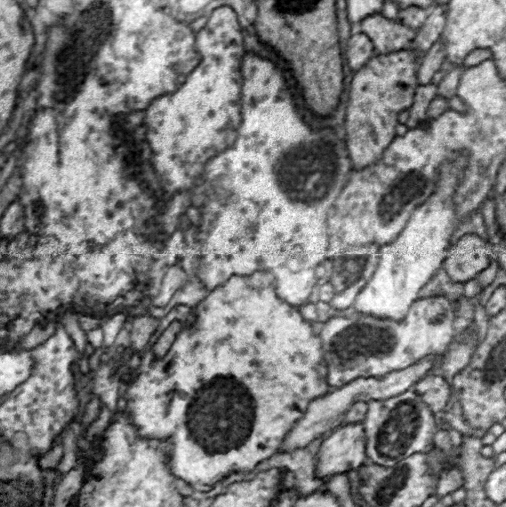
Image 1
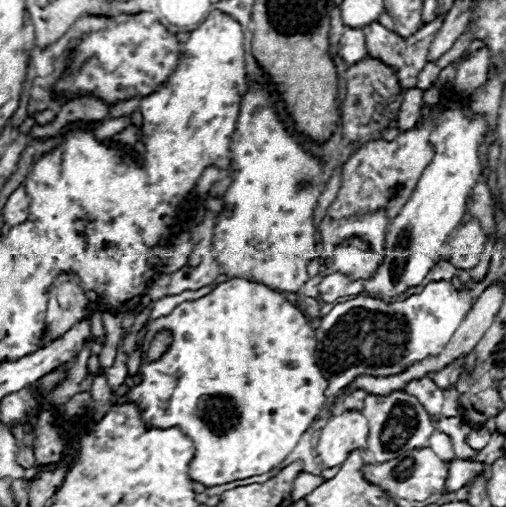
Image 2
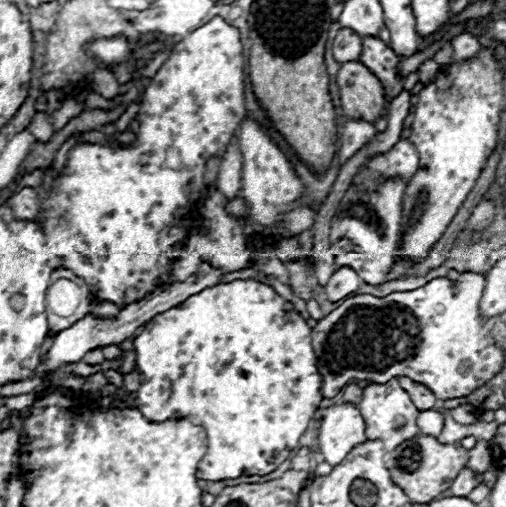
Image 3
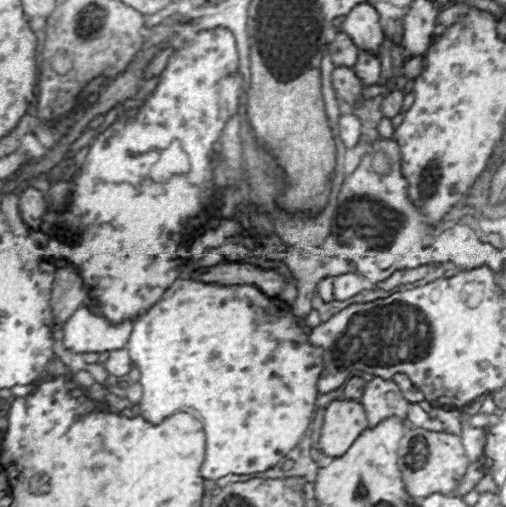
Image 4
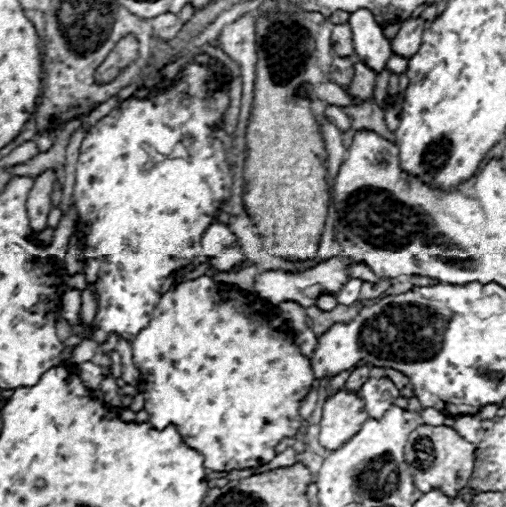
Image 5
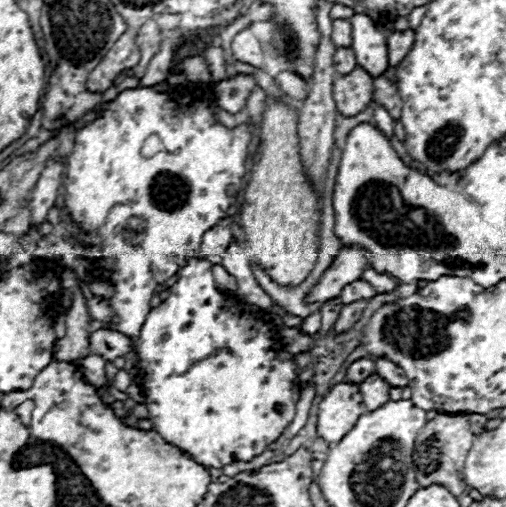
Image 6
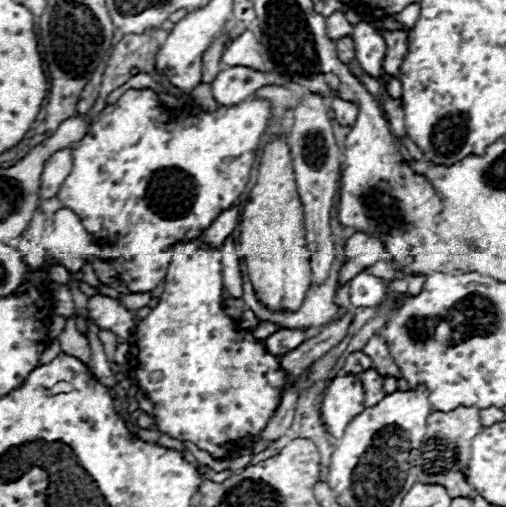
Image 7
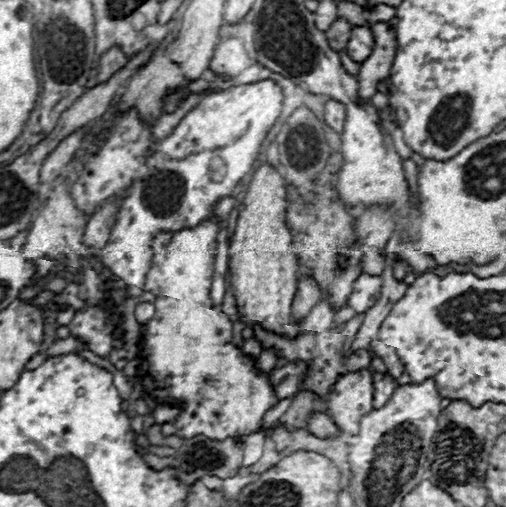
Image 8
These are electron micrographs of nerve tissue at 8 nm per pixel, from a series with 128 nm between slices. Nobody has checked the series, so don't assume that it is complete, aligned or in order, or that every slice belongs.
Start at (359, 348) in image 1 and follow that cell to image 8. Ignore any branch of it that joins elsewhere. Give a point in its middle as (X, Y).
(464, 336)

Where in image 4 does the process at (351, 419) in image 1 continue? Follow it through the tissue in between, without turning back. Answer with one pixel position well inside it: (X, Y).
(354, 389)

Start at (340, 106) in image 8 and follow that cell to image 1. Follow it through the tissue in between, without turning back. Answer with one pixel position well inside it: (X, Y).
(389, 37)

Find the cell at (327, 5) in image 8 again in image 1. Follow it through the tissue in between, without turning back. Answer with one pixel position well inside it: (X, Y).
(360, 48)

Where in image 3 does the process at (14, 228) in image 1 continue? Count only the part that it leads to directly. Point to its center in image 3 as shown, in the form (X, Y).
(24, 206)

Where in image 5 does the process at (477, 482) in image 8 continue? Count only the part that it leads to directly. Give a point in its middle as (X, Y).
(438, 456)

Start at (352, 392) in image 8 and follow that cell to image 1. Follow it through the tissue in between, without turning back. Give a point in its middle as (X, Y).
(345, 449)

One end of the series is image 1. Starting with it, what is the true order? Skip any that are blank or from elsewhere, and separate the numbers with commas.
1, 2, 3, 4, 5, 6, 7, 8

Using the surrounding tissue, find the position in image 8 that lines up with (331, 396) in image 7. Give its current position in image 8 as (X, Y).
(339, 399)

